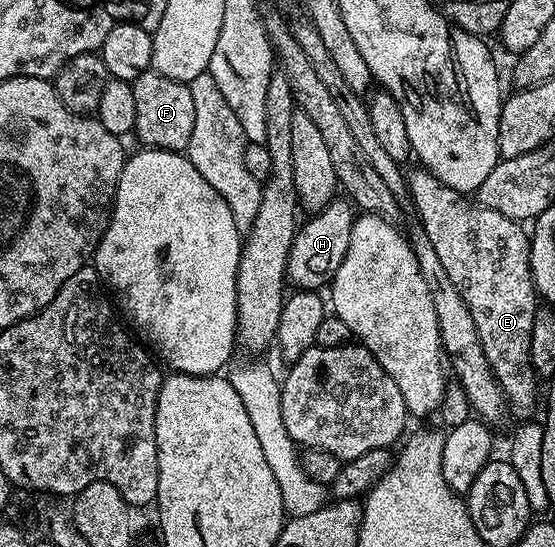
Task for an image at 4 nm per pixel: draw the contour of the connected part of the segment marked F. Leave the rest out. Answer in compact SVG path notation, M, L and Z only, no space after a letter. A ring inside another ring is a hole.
M153 68L138 75L138 79L130 84L138 111L138 115L134 115L134 137L140 140L139 144L149 149L187 150L190 131L194 131L194 98L190 95L188 85L157 73Z

